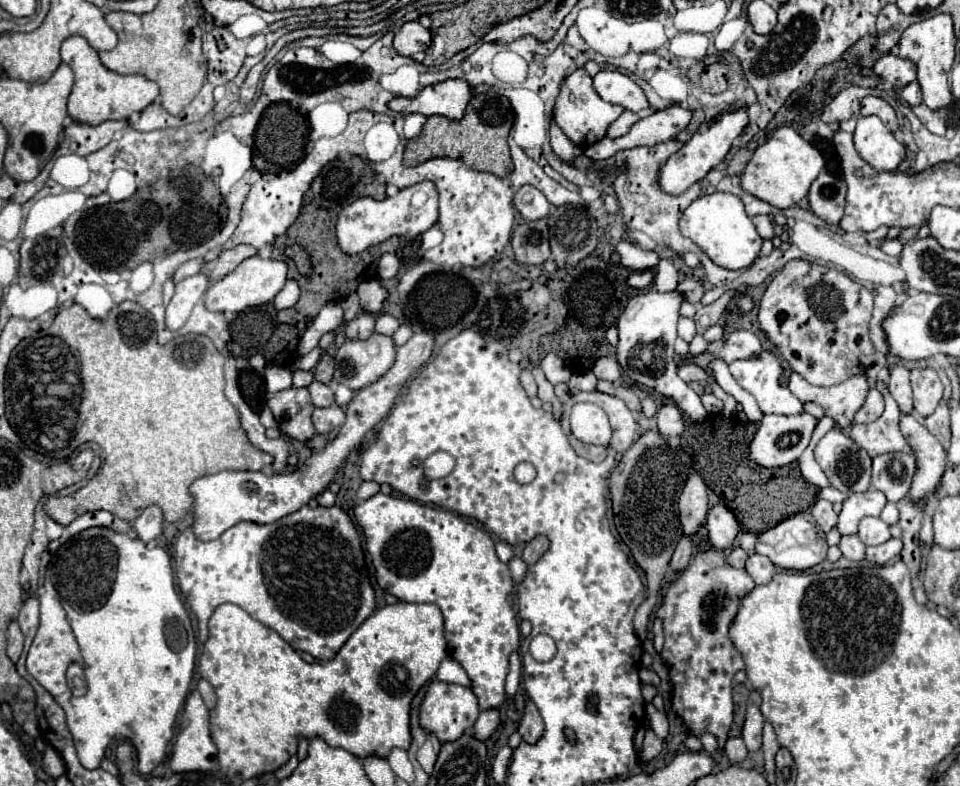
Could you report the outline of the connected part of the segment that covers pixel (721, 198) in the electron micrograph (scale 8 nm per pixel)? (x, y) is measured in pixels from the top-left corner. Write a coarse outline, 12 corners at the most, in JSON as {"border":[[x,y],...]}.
{"border":[[740,198],[694,200],[680,232],[714,264],[748,268],[762,238]]}

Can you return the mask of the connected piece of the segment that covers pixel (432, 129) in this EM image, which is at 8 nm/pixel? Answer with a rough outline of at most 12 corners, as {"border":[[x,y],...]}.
{"border":[[472,96],[462,120],[430,116],[404,164],[436,156],[508,176],[508,100]]}

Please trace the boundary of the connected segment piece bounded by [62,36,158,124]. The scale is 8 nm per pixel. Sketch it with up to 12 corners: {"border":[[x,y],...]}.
{"border":[[82,36],[62,44],[76,82],[68,114],[126,120],[158,96],[140,74],[108,70]]}

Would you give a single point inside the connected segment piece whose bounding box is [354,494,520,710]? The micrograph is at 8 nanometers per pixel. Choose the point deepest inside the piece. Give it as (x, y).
(422, 553)

